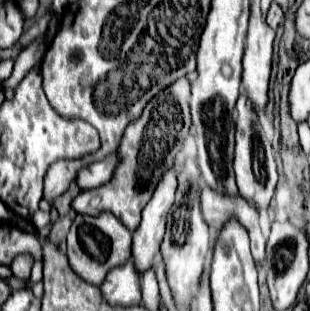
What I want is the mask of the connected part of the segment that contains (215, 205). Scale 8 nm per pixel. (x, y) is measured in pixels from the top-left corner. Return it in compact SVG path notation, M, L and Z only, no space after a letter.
M204 186L202 212L204 212L204 220L208 220L210 228L216 232L222 230L228 220L236 218L246 228L246 232L250 236L254 260L264 258L266 238L260 230L260 212L242 194L226 194L224 196L222 192L216 192L216 190Z

